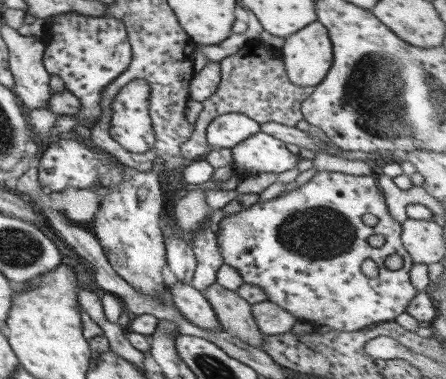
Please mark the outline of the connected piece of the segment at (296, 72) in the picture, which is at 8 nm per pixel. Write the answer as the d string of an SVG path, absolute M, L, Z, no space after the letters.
M318 20L285 38L277 53L283 61L288 81L300 87L318 85L332 65L331 42L327 30Z

